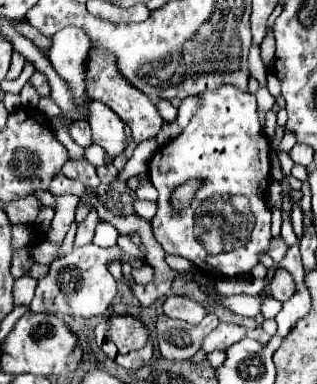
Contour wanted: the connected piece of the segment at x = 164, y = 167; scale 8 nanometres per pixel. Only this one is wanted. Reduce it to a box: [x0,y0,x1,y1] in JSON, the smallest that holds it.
[149,85,271,279]

